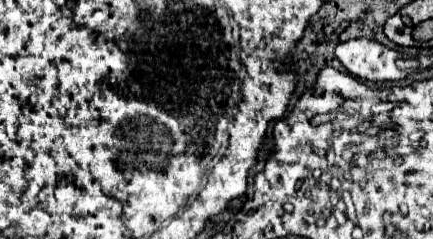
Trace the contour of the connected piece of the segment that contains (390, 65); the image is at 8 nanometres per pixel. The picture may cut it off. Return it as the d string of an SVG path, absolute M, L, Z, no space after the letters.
M358 37L336 47L336 59L354 77L368 81L398 81L406 73L398 67L398 51L374 39Z

